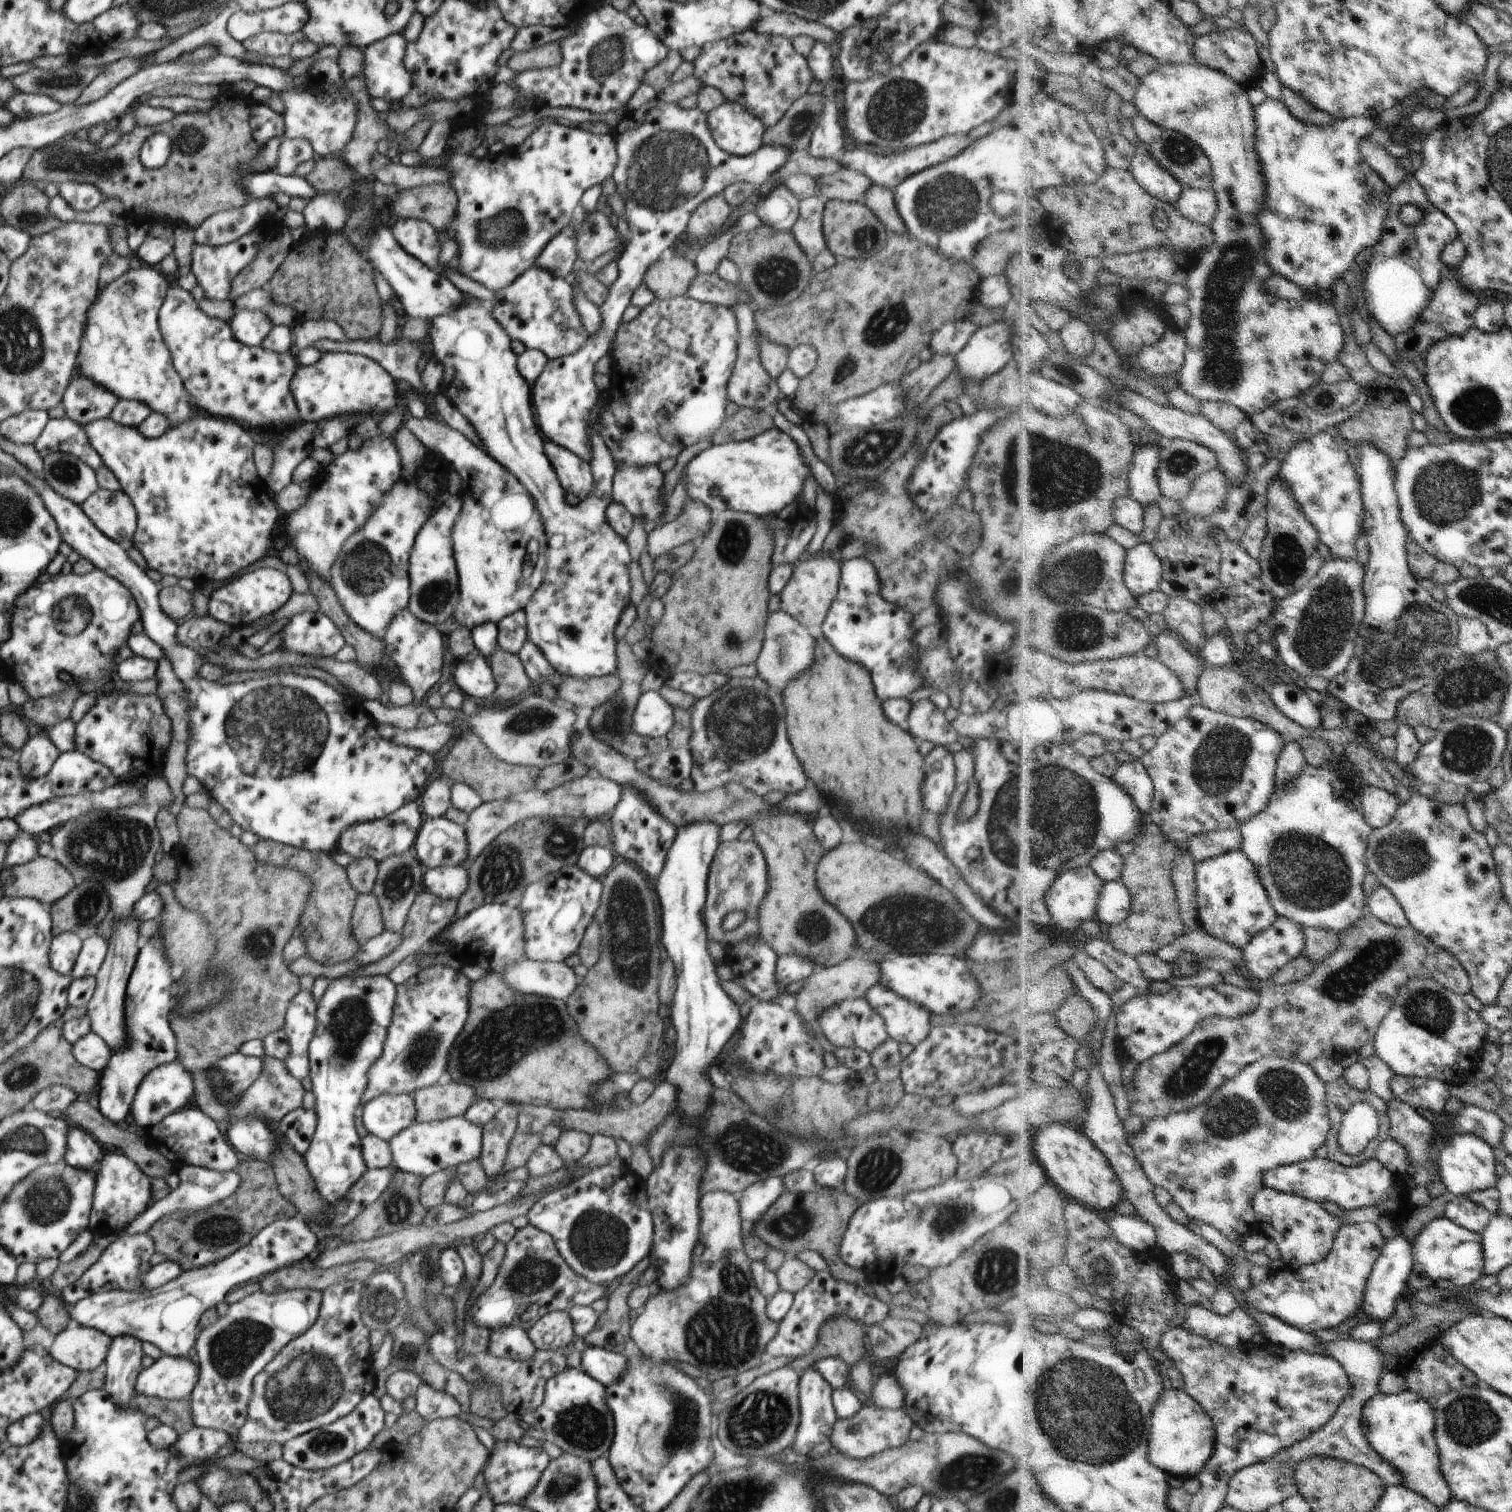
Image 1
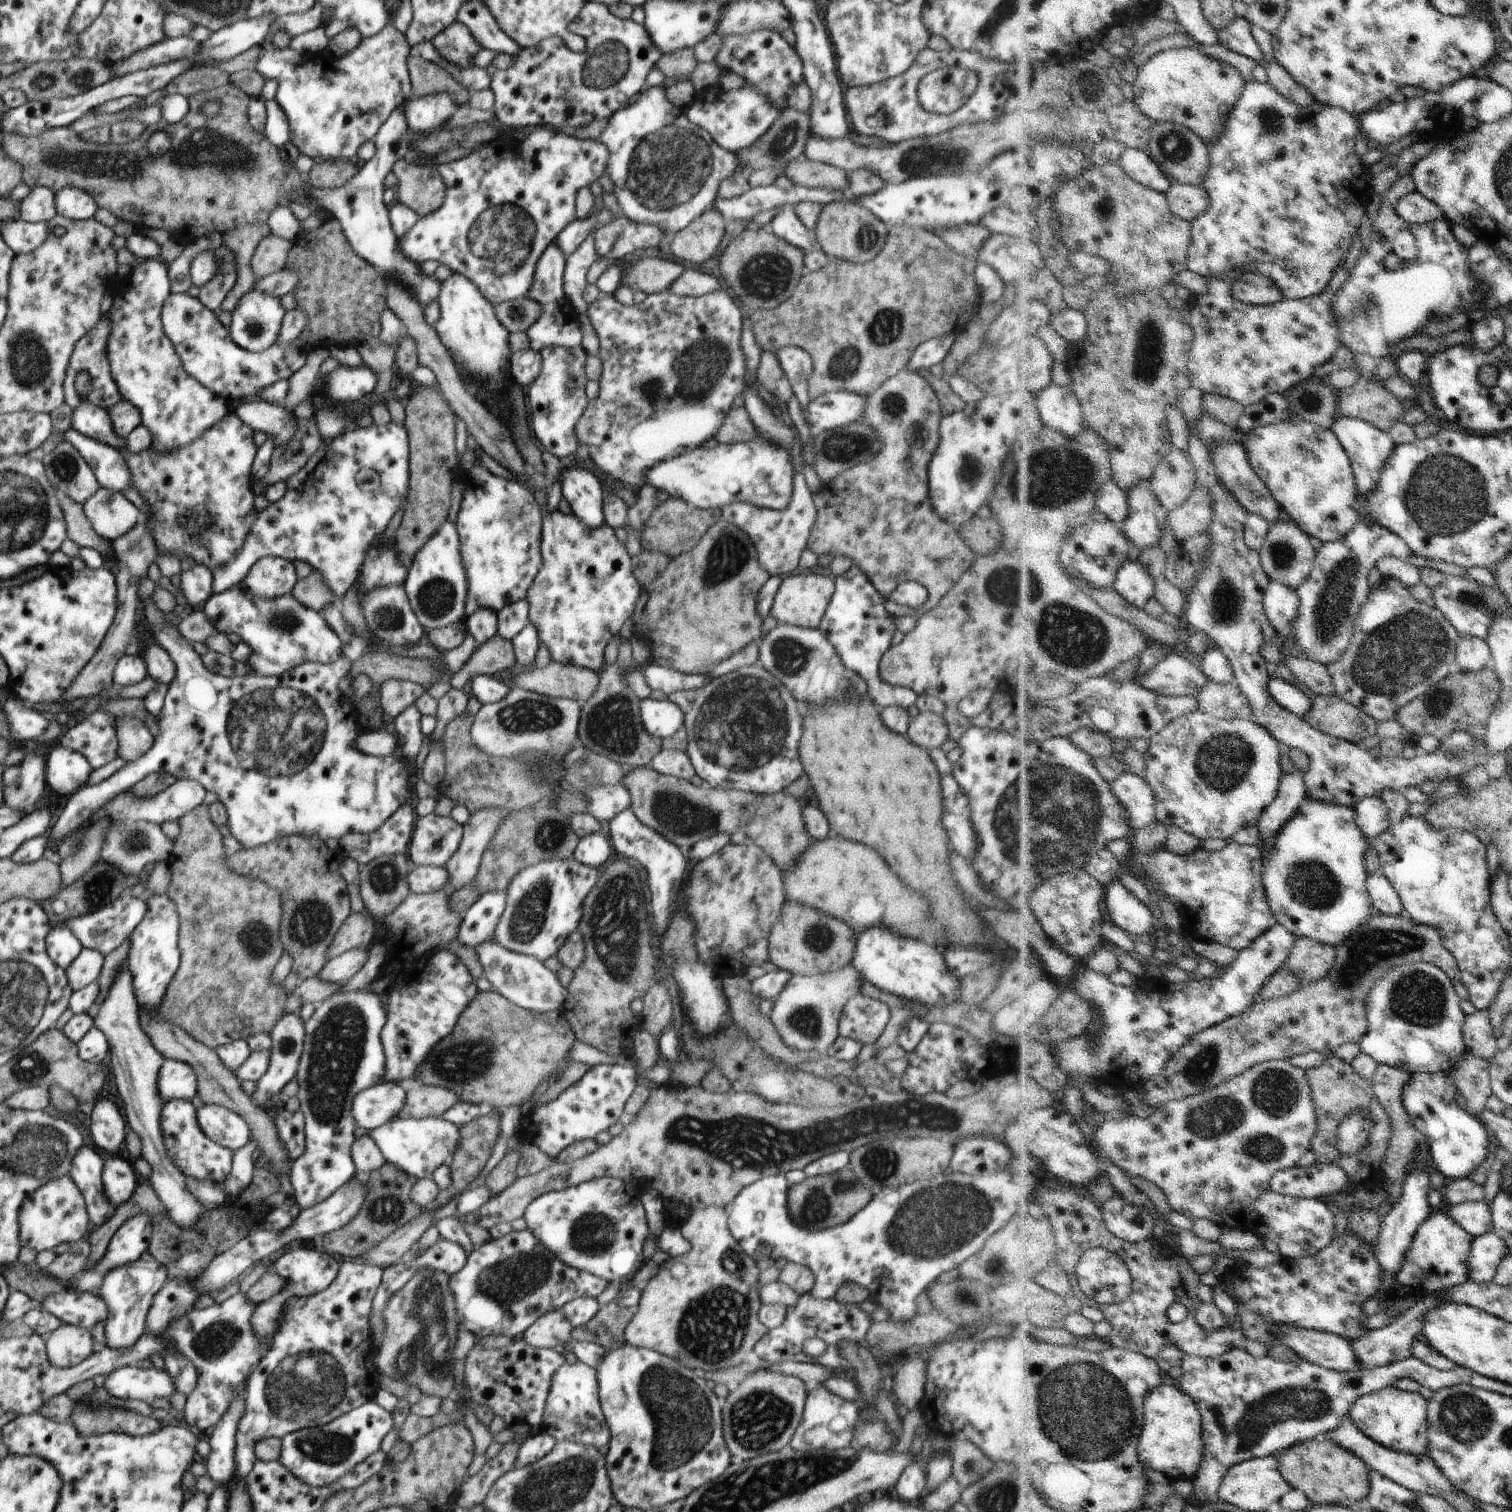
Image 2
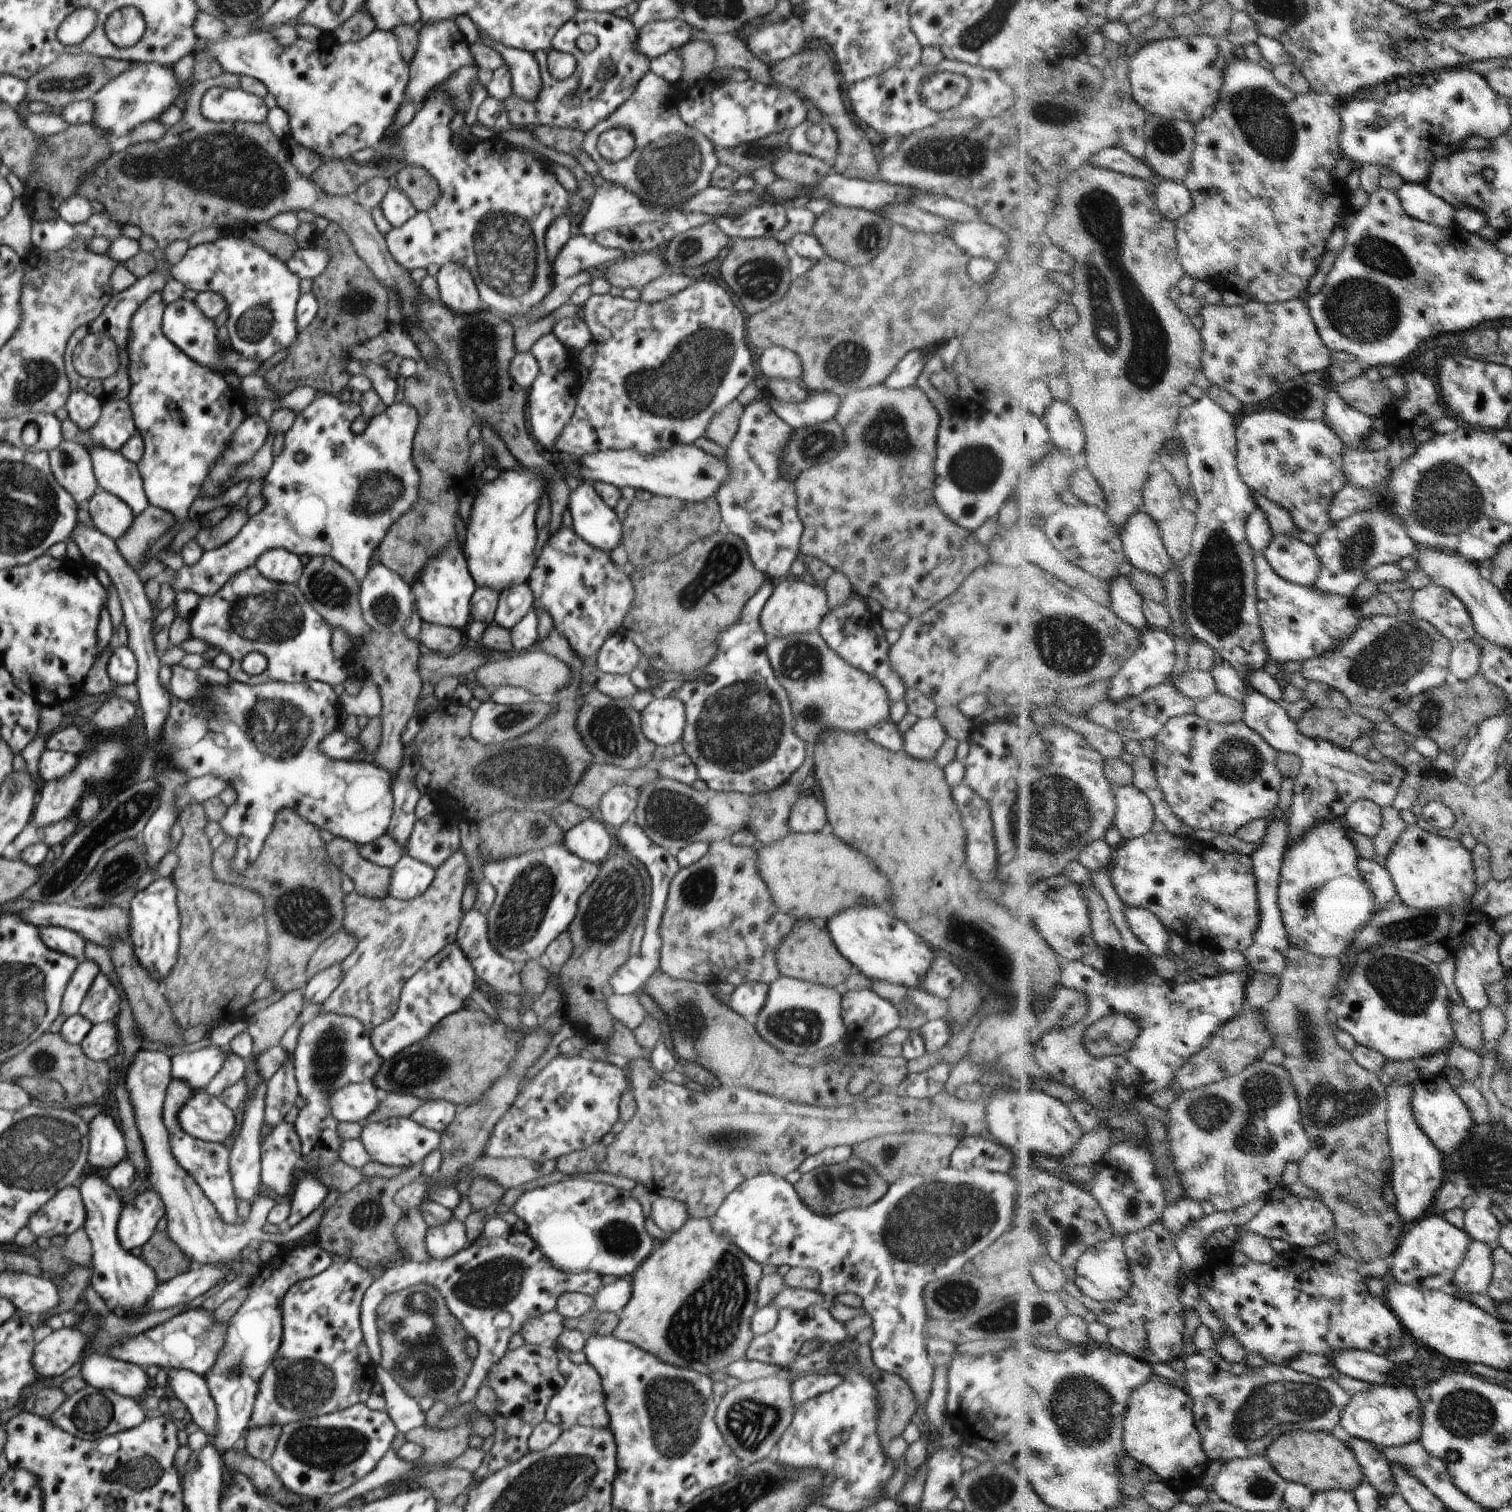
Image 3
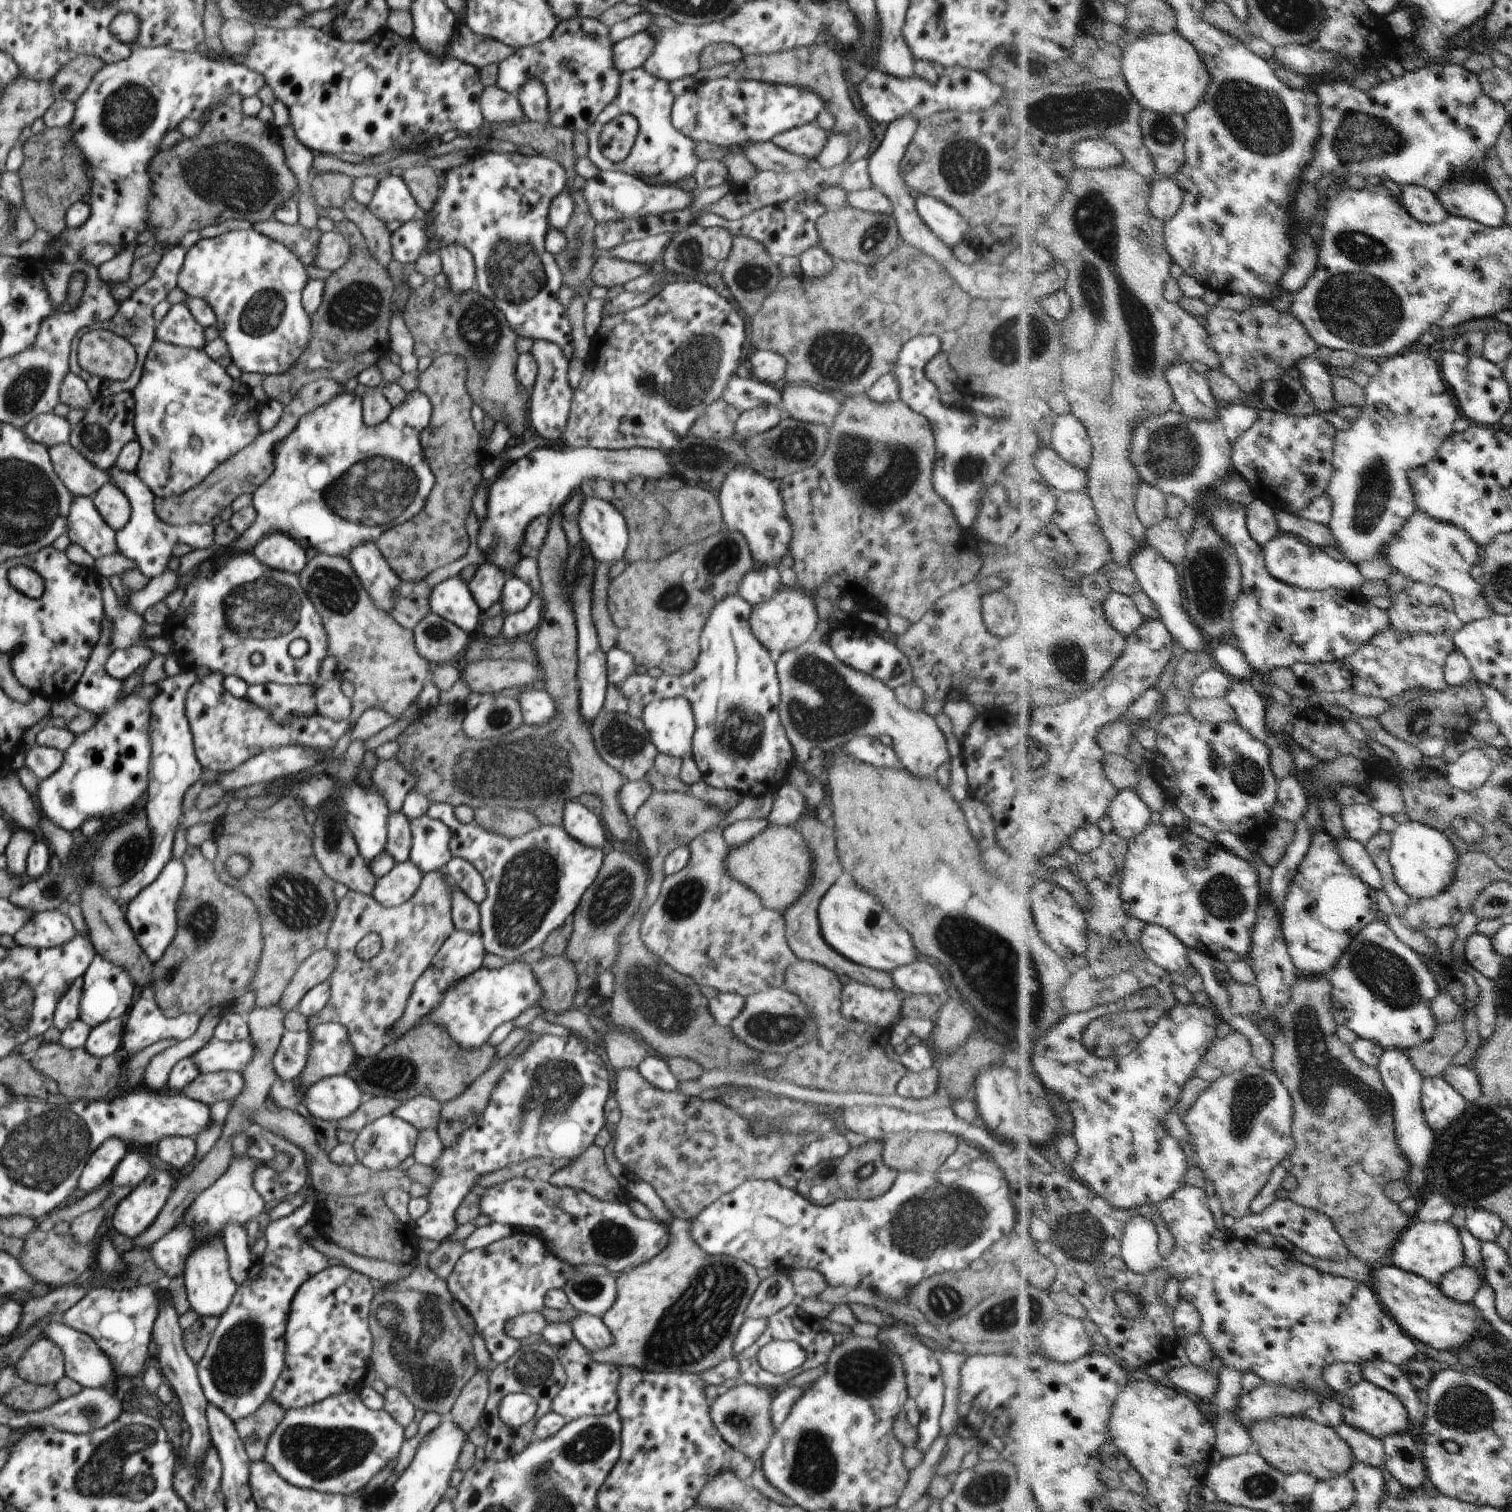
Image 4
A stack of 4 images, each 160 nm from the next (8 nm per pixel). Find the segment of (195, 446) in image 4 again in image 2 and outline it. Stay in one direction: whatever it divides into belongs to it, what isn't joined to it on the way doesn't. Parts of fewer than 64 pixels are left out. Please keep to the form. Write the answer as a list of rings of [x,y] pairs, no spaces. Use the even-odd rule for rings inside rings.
[[[160,260],[139,261],[114,295],[110,308],[110,336],[106,352],[112,378],[120,394],[140,412],[141,424],[152,434],[152,448],[174,450],[188,446],[228,414],[228,398],[216,396],[190,376],[164,334],[161,312],[171,294],[167,265]]]

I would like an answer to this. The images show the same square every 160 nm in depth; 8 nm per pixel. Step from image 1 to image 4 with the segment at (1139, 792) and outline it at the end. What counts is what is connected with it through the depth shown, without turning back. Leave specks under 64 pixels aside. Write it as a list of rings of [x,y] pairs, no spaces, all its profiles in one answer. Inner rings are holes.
[[[1134,789],[1122,791],[1110,808],[1116,833],[1128,841],[1136,840],[1152,826],[1154,812]]]

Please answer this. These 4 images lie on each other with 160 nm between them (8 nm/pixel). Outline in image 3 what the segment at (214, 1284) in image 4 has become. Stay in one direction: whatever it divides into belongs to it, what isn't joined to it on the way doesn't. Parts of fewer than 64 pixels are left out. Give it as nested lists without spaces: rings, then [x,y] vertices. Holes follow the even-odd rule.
[[[142,1047],[126,1070],[125,1083],[128,1098],[134,1107],[136,1128],[142,1137],[146,1152],[148,1182],[160,1194],[168,1220],[167,1234],[182,1250],[182,1254],[190,1260],[192,1266],[202,1264],[232,1264],[240,1256],[242,1250],[252,1242],[272,1242],[276,1245],[286,1244],[292,1240],[300,1240],[317,1228],[326,1212],[324,1202],[294,1227],[287,1228],[281,1234],[265,1233],[262,1228],[267,1222],[270,1210],[277,1204],[272,1198],[260,1193],[251,1204],[250,1216],[240,1225],[223,1222],[212,1202],[202,1192],[194,1178],[191,1178],[174,1160],[169,1146],[169,1133],[163,1122],[163,1106],[165,1096],[172,1079],[171,1058],[164,1052],[155,1052]]]

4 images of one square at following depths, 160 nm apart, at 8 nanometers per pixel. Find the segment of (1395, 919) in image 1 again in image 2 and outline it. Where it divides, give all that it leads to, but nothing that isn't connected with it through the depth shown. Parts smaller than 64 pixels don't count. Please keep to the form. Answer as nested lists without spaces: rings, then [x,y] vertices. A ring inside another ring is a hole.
[[[1382,872],[1370,876],[1369,891],[1373,896],[1378,913],[1388,915],[1406,914],[1407,908],[1403,903],[1401,893],[1394,888],[1393,881]]]

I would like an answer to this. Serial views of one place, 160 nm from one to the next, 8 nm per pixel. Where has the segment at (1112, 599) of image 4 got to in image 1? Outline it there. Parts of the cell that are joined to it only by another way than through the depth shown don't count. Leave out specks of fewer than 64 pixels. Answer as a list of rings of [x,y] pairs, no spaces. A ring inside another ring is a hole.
[[[1148,542],[1129,551],[1125,579],[1138,598],[1161,589],[1165,566],[1157,550]]]

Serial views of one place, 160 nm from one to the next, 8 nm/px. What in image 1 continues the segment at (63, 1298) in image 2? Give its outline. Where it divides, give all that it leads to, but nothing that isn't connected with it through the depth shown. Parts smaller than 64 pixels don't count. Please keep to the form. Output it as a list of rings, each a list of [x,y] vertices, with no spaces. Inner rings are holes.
[[[299,1215],[289,1219],[278,1219],[265,1226],[246,1246],[228,1255],[218,1262],[182,1271],[178,1278],[155,1289],[144,1289],[142,1292],[110,1291],[100,1293],[93,1297],[79,1300],[75,1305],[68,1306],[71,1319],[80,1325],[92,1327],[108,1333],[111,1337],[131,1335],[141,1341],[155,1344],[164,1354],[173,1357],[188,1357],[190,1348],[195,1346],[199,1333],[198,1322],[202,1314],[224,1300],[228,1292],[241,1287],[254,1280],[261,1280],[275,1270],[289,1267],[290,1265],[307,1262],[310,1252],[316,1248],[318,1238],[308,1227],[305,1220]]]

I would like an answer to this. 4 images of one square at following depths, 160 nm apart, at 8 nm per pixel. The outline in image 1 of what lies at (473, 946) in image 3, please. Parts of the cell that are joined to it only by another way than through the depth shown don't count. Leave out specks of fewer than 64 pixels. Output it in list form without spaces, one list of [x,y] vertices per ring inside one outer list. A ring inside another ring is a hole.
[[[524,958],[515,965],[501,969],[500,974],[514,992],[552,997],[565,1002],[578,986],[574,969],[564,961],[553,963]]]

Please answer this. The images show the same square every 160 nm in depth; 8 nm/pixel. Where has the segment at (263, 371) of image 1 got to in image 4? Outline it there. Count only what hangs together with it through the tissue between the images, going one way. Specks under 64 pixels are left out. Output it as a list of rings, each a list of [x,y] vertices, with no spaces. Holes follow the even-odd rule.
[[[183,302],[171,306],[164,320],[156,325],[155,334],[161,342],[203,350],[208,343],[204,338],[204,330],[192,318],[186,302]]]

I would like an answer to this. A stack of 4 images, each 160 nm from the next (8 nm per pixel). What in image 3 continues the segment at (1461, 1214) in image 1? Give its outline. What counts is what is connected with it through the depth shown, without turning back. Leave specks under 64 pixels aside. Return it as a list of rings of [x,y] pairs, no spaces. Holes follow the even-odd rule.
[[[1476,1206],[1465,1212],[1464,1229],[1474,1241],[1493,1245],[1501,1235],[1501,1224],[1496,1216],[1490,1210],[1476,1208]]]

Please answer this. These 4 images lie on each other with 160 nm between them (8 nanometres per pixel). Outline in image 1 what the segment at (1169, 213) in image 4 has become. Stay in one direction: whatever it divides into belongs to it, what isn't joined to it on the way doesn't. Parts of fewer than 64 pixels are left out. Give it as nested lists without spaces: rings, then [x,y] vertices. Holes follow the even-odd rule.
[[[1186,187],[1178,206],[1188,220],[1212,226],[1216,222],[1220,207],[1215,189],[1200,190]]]

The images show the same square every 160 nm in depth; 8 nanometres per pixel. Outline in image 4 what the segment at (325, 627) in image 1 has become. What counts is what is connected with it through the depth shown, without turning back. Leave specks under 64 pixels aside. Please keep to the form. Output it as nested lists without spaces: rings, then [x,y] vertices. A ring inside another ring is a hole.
[[[252,551],[230,556],[218,555],[195,567],[196,576],[186,585],[180,606],[162,625],[161,636],[172,644],[172,654],[178,658],[182,671],[195,671],[196,667],[203,666],[210,672],[220,672],[223,677],[238,676],[249,686],[267,683],[314,685],[320,680],[320,664],[329,656],[328,636],[314,604],[300,585],[298,575],[268,568]],[[300,638],[309,644],[308,652],[302,658],[292,658],[289,644]],[[255,652],[263,656],[263,661],[258,666],[250,661]]]

